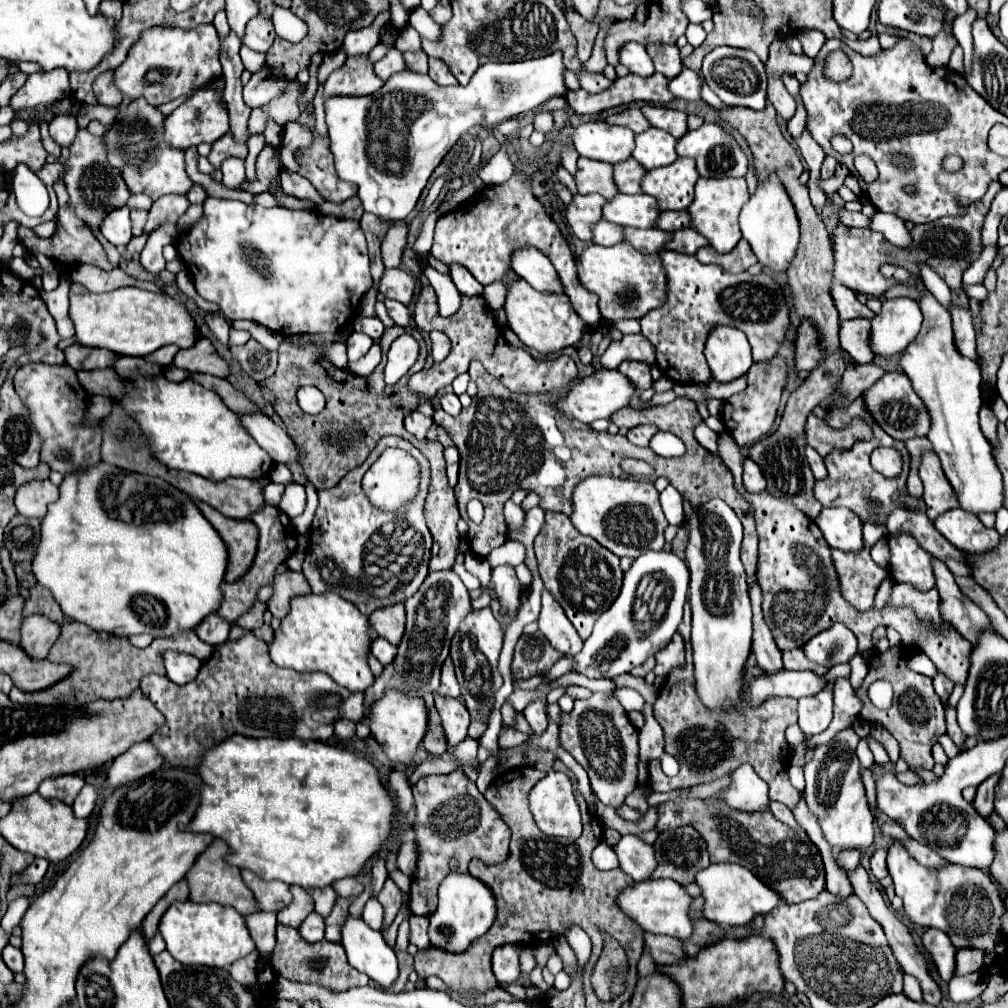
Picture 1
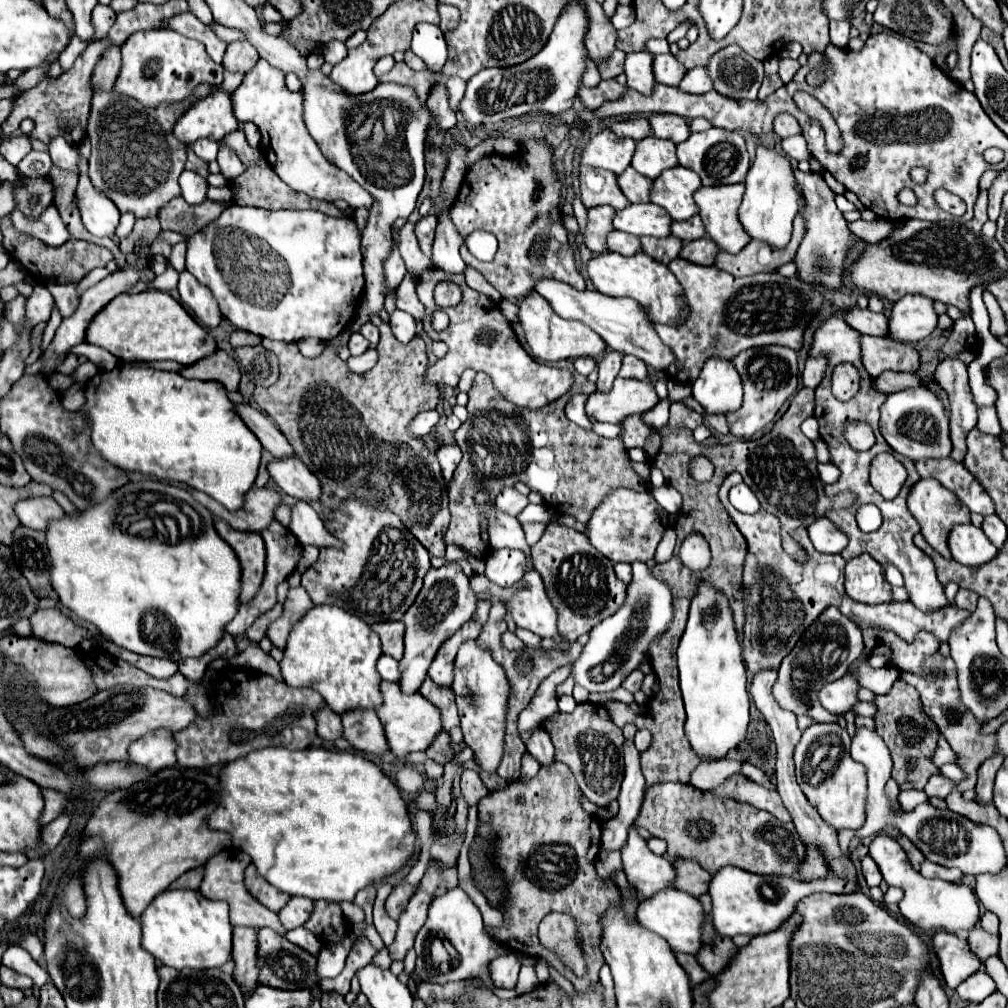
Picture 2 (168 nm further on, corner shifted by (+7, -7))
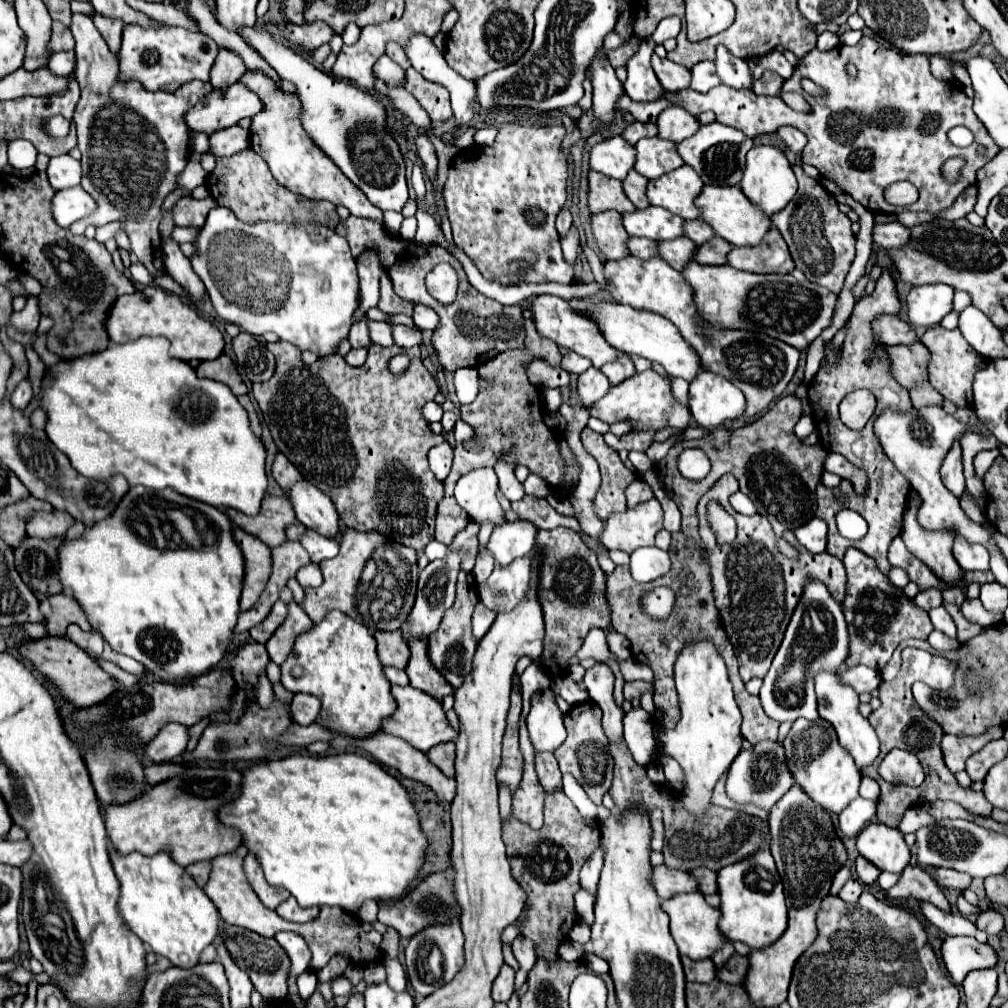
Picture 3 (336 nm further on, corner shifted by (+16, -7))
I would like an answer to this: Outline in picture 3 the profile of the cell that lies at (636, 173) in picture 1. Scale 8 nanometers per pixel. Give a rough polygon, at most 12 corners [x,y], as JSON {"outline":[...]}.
{"outline":[[628,172],[624,192],[636,208],[648,208],[648,178]]}

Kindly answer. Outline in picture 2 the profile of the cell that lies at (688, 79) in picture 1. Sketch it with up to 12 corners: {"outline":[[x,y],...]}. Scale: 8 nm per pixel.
{"outline":[[693,68],[677,88],[687,94],[711,90],[705,68]]}

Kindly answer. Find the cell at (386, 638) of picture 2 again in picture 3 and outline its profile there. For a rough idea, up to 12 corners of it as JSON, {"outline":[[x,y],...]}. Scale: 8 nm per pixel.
{"outline":[[376,632],[384,666],[404,670],[410,648],[402,632]]}

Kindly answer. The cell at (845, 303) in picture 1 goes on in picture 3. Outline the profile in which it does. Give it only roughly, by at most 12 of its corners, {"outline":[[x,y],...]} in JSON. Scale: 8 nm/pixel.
{"outline":[[880,316],[872,330],[888,346],[914,344],[916,330],[898,316]]}

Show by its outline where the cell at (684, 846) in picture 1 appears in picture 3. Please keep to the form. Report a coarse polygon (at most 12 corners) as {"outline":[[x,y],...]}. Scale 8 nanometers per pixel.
{"outline":[[700,866],[692,870],[702,894],[716,894],[716,872]]}

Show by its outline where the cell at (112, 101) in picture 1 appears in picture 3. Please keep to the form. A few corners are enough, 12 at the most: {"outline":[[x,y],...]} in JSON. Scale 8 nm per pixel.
{"outline":[[94,14],[94,24],[112,52],[120,50],[122,20]]}

